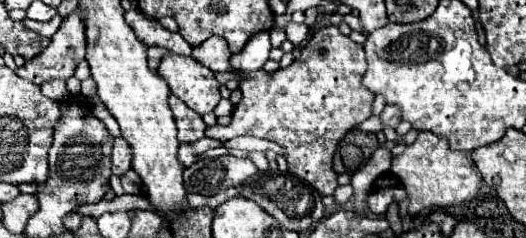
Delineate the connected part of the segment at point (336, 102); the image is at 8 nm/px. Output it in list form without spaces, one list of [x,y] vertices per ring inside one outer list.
[[[337,26],[321,28],[291,66],[271,74],[265,70],[247,74],[249,78],[241,82],[242,98],[235,105],[231,124],[207,126],[205,136],[225,142],[249,134],[277,142],[285,148],[289,172],[307,180],[323,196],[333,194],[337,188],[337,174],[331,164],[337,144],[351,128],[371,116],[375,96],[361,84],[365,68],[363,46],[355,44],[349,36],[343,36]]]

